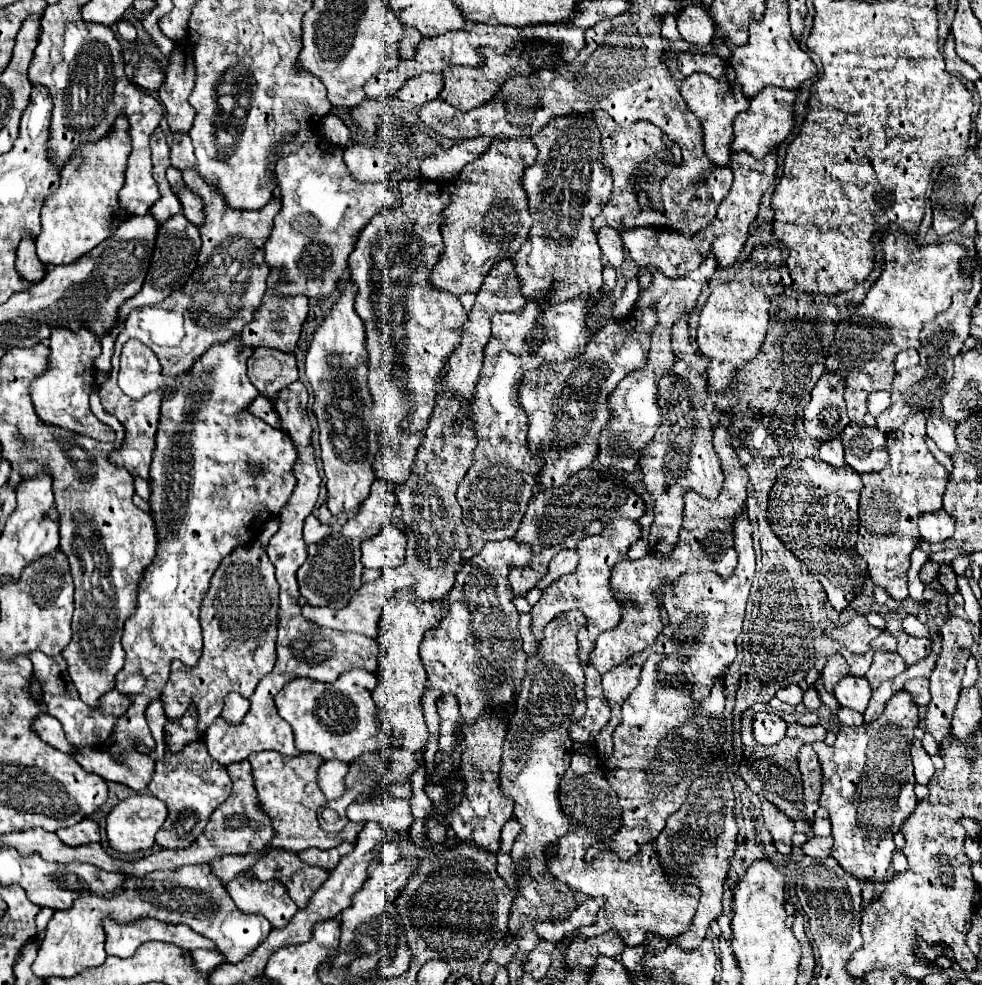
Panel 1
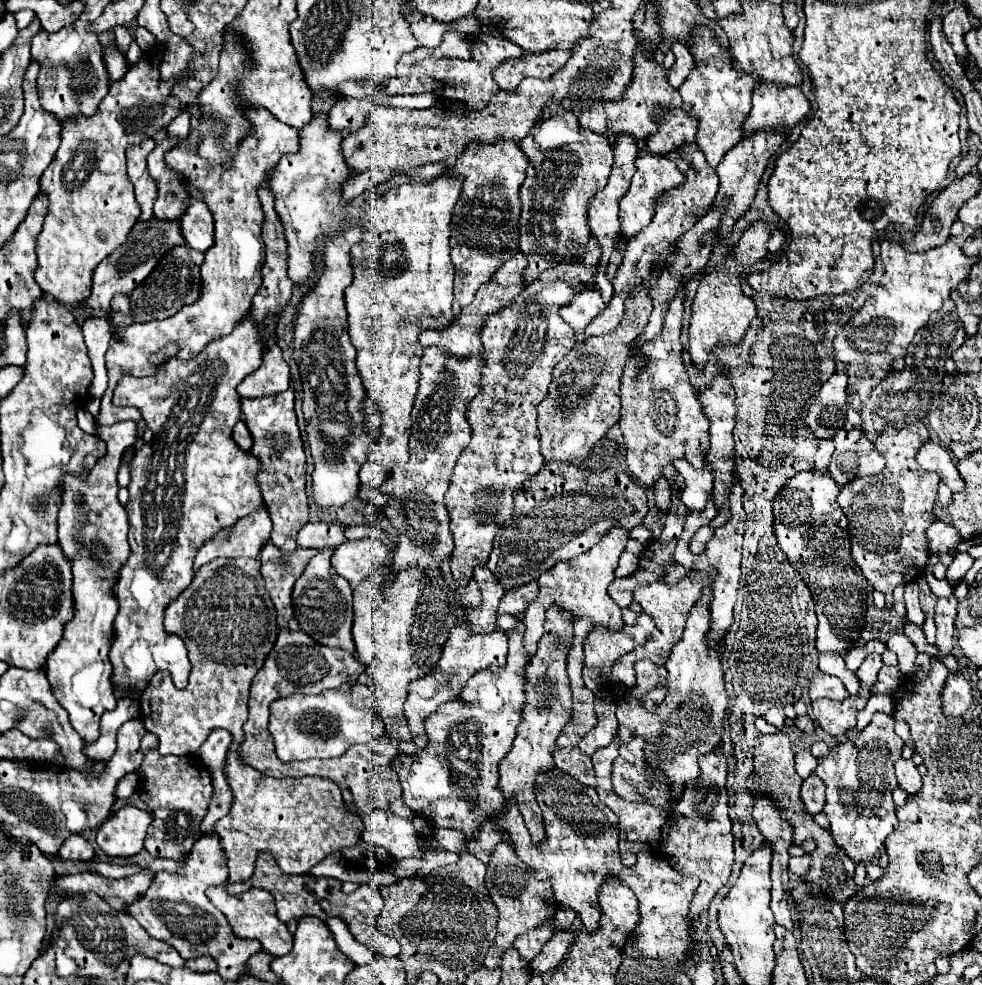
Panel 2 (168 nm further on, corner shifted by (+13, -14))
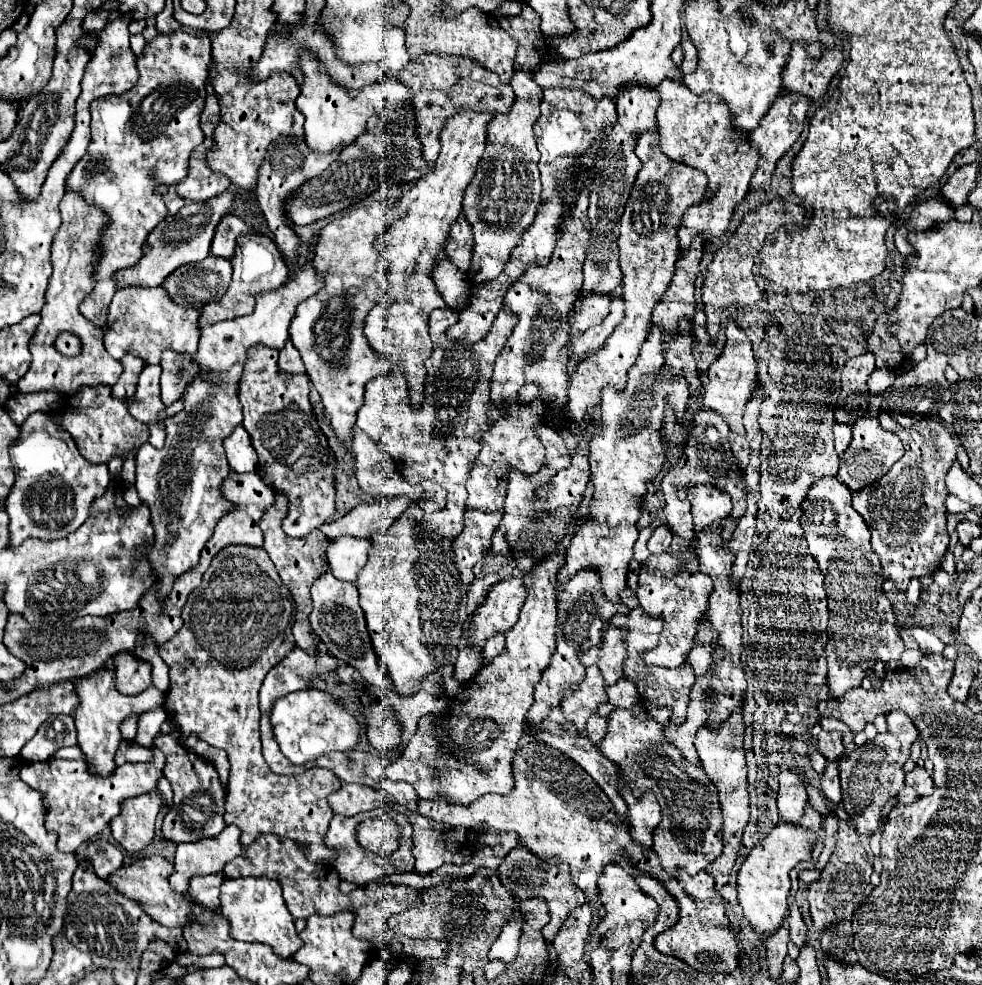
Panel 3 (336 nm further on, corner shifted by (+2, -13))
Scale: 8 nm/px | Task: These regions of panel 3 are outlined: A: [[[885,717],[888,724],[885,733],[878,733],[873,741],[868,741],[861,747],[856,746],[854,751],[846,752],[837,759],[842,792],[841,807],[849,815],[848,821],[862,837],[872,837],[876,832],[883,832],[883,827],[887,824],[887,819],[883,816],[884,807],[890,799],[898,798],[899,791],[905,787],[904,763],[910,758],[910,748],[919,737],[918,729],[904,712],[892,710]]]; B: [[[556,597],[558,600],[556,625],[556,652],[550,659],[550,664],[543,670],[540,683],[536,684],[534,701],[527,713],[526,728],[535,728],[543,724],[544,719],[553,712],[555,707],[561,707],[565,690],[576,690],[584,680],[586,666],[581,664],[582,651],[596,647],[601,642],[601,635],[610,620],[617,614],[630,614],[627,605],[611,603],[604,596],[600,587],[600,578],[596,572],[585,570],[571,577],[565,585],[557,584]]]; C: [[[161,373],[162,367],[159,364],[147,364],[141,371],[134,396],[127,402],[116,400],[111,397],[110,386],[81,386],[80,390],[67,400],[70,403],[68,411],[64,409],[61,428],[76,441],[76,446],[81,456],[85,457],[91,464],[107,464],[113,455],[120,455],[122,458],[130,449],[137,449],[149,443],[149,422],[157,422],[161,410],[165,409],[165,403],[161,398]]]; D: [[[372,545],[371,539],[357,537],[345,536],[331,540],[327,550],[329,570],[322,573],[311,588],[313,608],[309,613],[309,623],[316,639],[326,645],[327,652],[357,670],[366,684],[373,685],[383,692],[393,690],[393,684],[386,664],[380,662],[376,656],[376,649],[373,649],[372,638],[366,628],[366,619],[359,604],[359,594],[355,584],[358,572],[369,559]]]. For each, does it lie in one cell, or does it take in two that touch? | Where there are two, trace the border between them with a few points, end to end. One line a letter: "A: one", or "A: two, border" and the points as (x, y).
A: one
B: one
C: two, border (127, 402), (127, 410), (136, 419), (147, 423)
D: two, border (330, 569), (341, 580), (354, 582)

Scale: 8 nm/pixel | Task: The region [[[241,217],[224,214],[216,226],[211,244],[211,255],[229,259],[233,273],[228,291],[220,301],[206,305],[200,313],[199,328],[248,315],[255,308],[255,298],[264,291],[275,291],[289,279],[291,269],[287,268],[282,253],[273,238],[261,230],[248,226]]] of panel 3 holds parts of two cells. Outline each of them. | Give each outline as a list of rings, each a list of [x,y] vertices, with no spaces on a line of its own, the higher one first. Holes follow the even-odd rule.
[[[224,214],[216,226],[211,244],[211,255],[231,259],[236,248],[237,237],[248,234],[251,227],[241,217],[234,214]]]
[[[251,227],[248,234],[237,237],[234,255],[229,260],[233,273],[228,291],[220,301],[206,305],[200,313],[199,328],[219,323],[220,321],[235,319],[240,315],[248,315],[255,308],[255,298],[264,291],[275,291],[289,279],[291,269],[287,268],[282,253],[277,249],[273,238]]]

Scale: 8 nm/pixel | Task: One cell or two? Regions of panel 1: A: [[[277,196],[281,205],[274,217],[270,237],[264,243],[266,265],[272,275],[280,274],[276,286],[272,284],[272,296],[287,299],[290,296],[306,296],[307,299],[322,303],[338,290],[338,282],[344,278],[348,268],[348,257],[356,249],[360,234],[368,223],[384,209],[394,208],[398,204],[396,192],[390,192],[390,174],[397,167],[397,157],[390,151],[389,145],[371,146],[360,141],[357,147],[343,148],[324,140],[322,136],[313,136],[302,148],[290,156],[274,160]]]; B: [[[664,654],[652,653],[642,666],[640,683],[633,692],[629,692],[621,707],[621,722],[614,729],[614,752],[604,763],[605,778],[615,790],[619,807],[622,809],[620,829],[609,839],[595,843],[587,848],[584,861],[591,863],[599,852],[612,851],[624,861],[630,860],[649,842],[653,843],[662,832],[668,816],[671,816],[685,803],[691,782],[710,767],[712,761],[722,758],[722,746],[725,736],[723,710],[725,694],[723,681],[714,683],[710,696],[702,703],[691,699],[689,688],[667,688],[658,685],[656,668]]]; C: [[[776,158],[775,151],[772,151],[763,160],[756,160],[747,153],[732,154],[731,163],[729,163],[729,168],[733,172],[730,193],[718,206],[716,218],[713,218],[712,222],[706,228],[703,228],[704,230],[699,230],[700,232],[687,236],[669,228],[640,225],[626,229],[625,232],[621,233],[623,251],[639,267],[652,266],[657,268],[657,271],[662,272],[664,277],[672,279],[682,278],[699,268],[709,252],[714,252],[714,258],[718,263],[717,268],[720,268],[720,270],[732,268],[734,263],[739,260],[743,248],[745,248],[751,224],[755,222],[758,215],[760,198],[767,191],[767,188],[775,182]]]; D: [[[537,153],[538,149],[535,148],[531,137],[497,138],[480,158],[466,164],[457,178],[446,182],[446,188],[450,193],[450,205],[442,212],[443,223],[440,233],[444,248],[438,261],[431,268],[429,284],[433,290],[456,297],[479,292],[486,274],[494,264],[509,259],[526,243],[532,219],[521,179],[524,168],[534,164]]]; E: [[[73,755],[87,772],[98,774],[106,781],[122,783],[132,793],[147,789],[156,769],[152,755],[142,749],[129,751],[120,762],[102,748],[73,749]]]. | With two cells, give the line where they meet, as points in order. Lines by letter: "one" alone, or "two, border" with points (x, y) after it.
A: two, border (344, 148), (342, 150), (342, 159), (347, 172), (356, 182), (389, 183)
B: one
C: one
D: one
E: one

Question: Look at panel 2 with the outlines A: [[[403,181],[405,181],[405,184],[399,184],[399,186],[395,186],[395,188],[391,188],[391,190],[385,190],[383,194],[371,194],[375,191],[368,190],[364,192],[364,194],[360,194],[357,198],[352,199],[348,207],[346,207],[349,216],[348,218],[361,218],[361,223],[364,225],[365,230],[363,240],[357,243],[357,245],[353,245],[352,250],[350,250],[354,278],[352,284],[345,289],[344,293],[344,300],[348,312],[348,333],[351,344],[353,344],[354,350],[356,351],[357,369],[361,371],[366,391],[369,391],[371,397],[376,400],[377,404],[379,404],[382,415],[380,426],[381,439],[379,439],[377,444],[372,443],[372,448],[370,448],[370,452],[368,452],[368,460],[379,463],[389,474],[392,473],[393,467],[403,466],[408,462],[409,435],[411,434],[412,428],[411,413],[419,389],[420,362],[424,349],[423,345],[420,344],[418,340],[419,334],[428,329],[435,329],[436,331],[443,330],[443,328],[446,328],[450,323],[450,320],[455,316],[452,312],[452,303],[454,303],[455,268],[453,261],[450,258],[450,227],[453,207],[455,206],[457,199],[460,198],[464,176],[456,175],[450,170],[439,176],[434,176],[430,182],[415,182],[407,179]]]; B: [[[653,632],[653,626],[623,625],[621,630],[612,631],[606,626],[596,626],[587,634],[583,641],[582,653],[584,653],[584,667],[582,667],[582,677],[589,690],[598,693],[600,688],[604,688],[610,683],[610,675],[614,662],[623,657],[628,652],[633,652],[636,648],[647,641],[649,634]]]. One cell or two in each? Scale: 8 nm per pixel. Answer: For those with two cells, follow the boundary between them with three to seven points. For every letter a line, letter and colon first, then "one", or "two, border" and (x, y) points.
A: one
B: one

